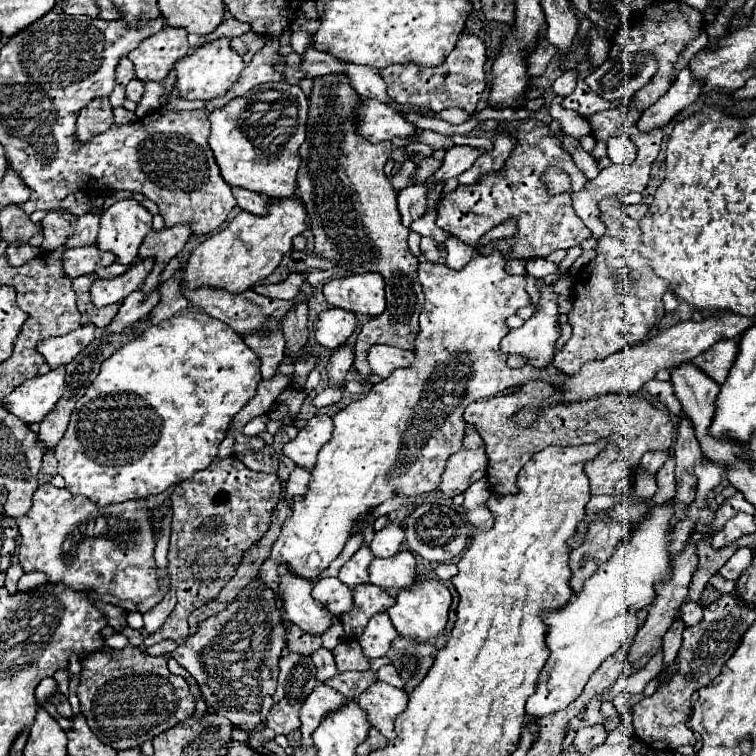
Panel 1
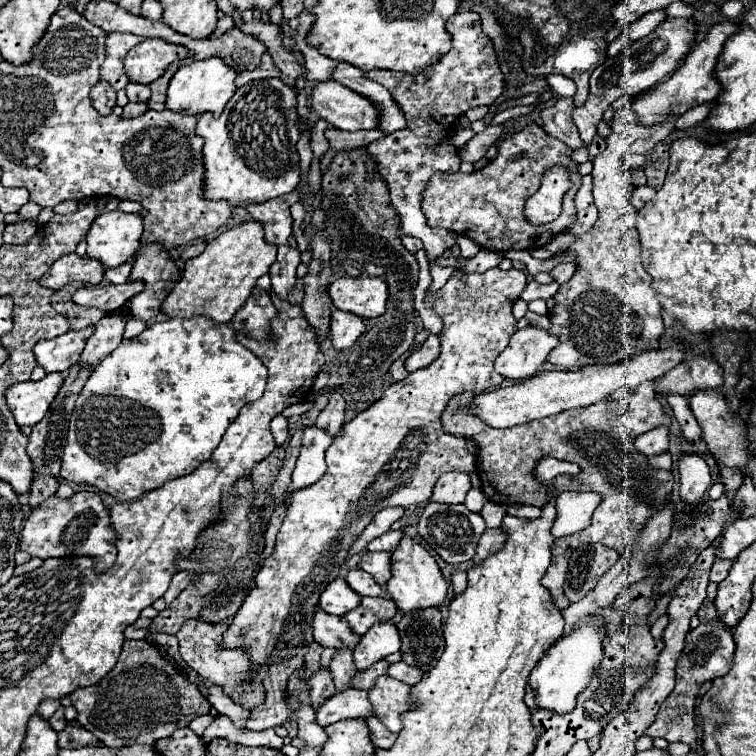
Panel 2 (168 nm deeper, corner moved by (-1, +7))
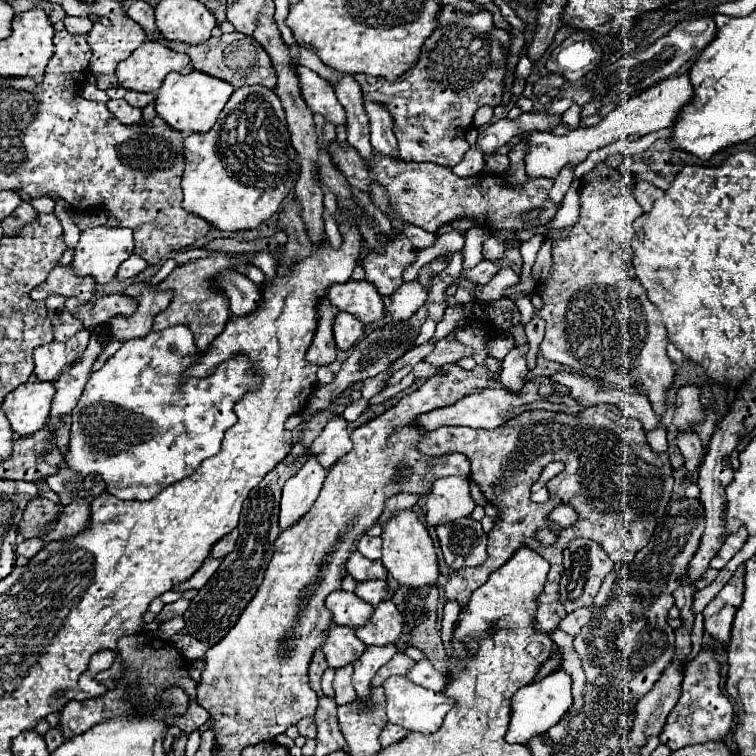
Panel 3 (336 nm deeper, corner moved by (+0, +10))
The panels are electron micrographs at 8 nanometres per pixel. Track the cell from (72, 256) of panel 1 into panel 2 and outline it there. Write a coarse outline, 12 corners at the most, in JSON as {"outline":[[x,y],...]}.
{"outline":[[63,255],[41,283],[51,289],[73,281],[101,283],[105,267],[97,259]]}

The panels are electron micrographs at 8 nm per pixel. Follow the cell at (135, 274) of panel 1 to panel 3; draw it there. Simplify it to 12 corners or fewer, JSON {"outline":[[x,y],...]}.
{"outline":[[118,294],[64,306],[90,332],[114,316],[132,316],[136,302]]}

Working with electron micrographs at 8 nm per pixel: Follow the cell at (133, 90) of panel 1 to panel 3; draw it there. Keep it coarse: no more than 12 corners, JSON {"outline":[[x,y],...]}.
{"outline":[[126,92],[124,100],[134,108],[144,108],[156,100],[154,94]]}

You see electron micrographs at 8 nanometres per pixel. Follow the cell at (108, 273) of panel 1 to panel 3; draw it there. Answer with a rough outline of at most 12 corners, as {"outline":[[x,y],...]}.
{"outline":[[130,256],[118,270],[120,280],[128,280],[146,270],[140,256]]}

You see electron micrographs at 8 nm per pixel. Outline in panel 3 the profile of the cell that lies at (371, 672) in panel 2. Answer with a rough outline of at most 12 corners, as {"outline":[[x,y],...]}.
{"outline":[[396,652],[376,672],[372,686],[382,686],[392,674],[406,676],[414,664],[406,654]]}

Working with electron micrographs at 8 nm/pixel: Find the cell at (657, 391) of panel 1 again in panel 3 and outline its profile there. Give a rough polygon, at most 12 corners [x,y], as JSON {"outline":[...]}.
{"outline":[[696,432],[678,434],[686,478],[702,464],[704,446]]}

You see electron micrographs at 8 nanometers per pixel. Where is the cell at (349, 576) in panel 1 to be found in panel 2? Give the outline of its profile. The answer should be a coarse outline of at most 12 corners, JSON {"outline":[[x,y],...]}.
{"outline":[[363,569],[345,571],[345,581],[361,597],[381,595],[381,587]]}

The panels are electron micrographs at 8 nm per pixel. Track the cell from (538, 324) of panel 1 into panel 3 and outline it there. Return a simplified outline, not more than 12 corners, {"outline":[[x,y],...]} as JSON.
{"outline":[[516,346],[502,360],[500,382],[510,392],[526,384],[528,346]]}

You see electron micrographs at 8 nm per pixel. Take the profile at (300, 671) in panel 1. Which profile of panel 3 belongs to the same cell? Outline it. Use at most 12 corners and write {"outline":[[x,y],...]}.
{"outline":[[305,717],[296,724],[300,736],[316,738],[315,717]]}

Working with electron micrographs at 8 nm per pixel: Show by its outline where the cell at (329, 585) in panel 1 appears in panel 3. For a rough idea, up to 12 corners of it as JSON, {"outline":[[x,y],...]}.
{"outline":[[338,590],[326,598],[332,622],[364,626],[374,608]]}

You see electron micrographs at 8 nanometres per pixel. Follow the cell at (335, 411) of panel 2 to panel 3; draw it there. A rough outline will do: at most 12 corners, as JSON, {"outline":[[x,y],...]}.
{"outline":[[336,416],[310,450],[330,470],[352,450],[344,418]]}

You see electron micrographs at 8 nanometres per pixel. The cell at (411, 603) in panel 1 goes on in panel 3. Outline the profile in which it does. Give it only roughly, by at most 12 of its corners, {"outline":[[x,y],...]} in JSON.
{"outline":[[418,514],[382,524],[382,564],[398,584],[438,580],[432,538]]}

